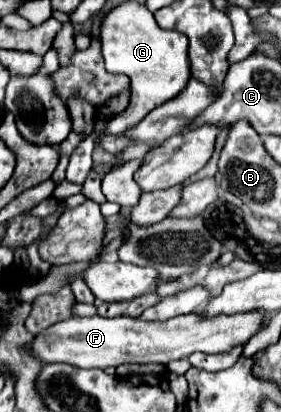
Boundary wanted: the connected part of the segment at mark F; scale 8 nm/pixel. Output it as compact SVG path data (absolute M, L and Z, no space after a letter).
M251 310L243 314L217 314L201 316L189 312L165 322L141 322L139 318L69 318L69 322L59 322L49 330L35 336L31 346L33 354L41 362L65 362L81 368L109 368L121 364L169 364L171 360L187 358L193 352L221 354L235 346L245 344L255 336L265 324L263 310Z

